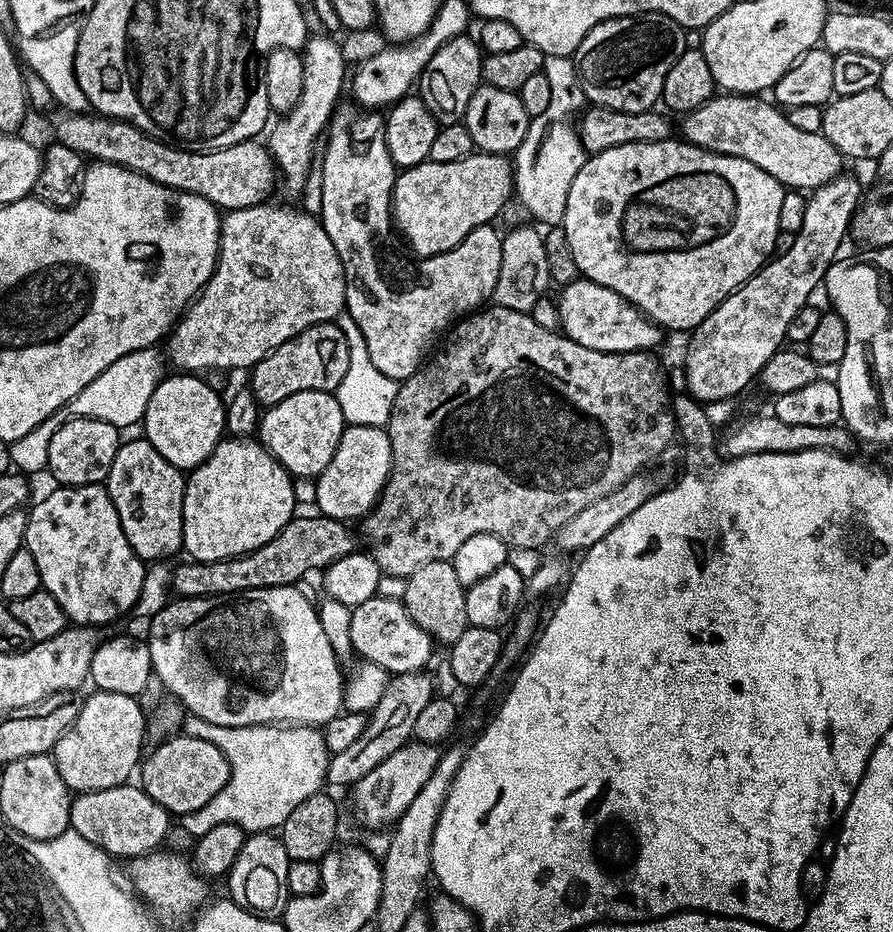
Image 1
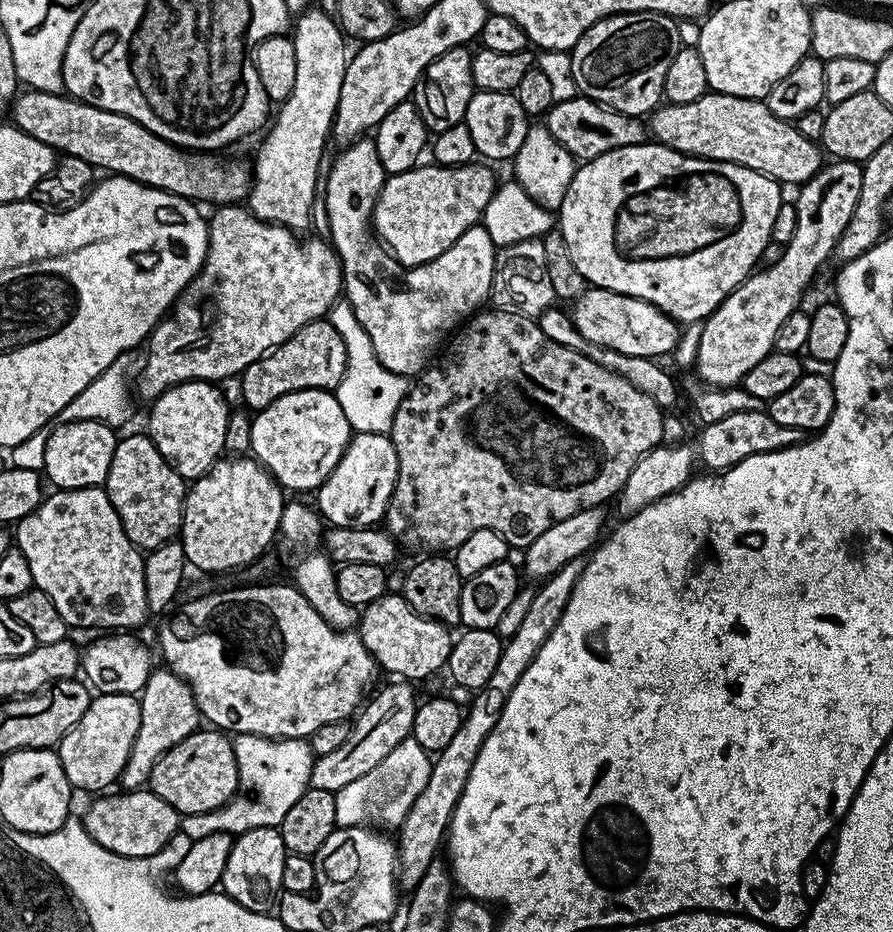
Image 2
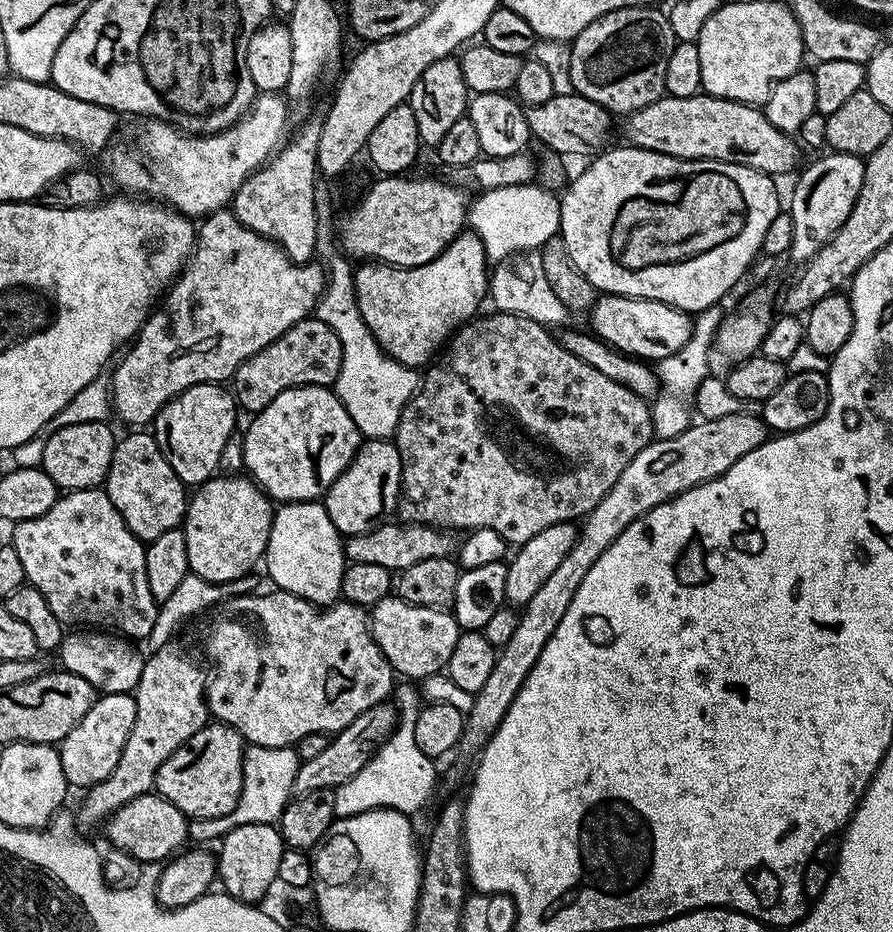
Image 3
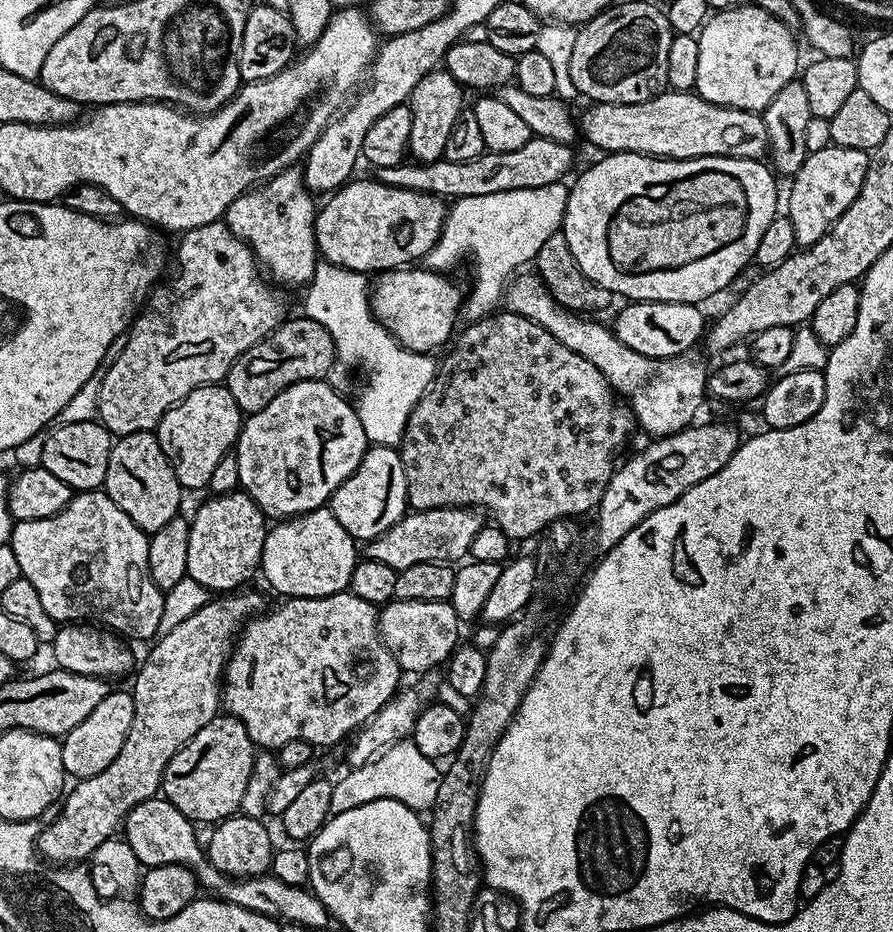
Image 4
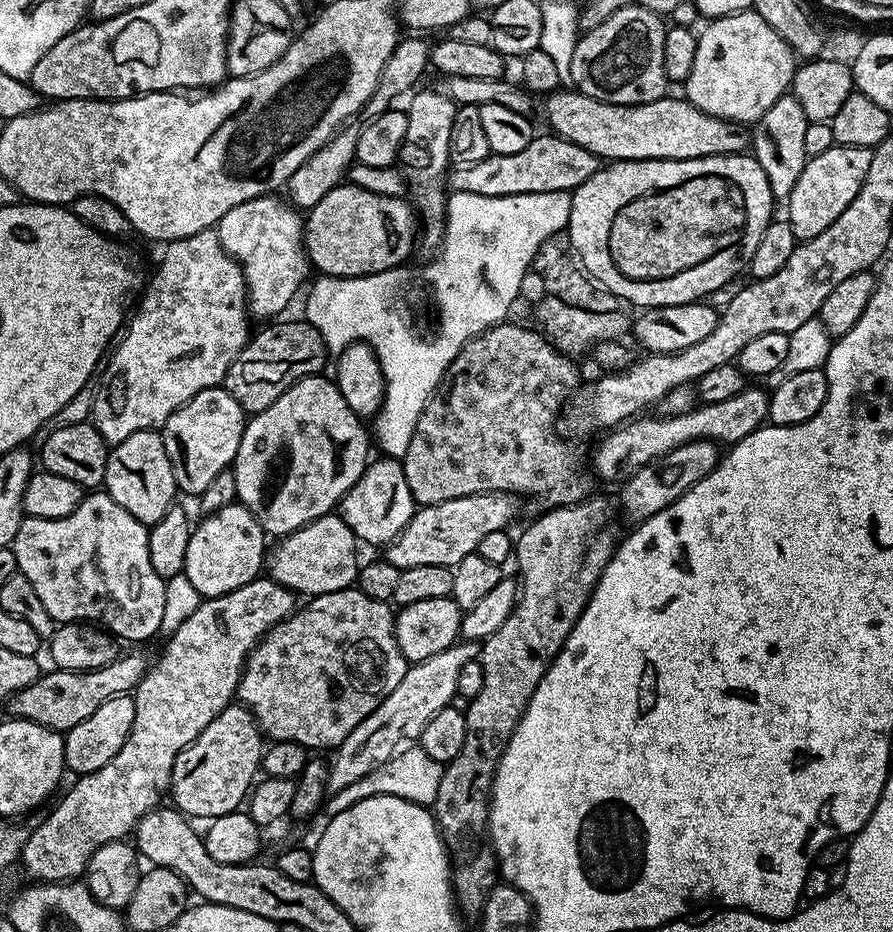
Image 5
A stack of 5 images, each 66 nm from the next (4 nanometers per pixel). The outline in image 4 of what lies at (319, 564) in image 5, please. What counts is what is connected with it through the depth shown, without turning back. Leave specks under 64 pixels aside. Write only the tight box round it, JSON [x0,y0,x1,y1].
[259,506,357,598]

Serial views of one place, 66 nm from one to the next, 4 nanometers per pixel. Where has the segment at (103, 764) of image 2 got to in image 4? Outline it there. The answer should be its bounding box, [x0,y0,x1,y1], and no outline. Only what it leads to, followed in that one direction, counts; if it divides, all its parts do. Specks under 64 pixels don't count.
[62,691,134,781]

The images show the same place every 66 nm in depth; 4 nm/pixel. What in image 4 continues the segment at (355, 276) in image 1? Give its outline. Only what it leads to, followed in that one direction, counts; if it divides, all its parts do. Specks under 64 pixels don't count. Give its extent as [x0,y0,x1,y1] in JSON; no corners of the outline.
[370,266,462,354]

